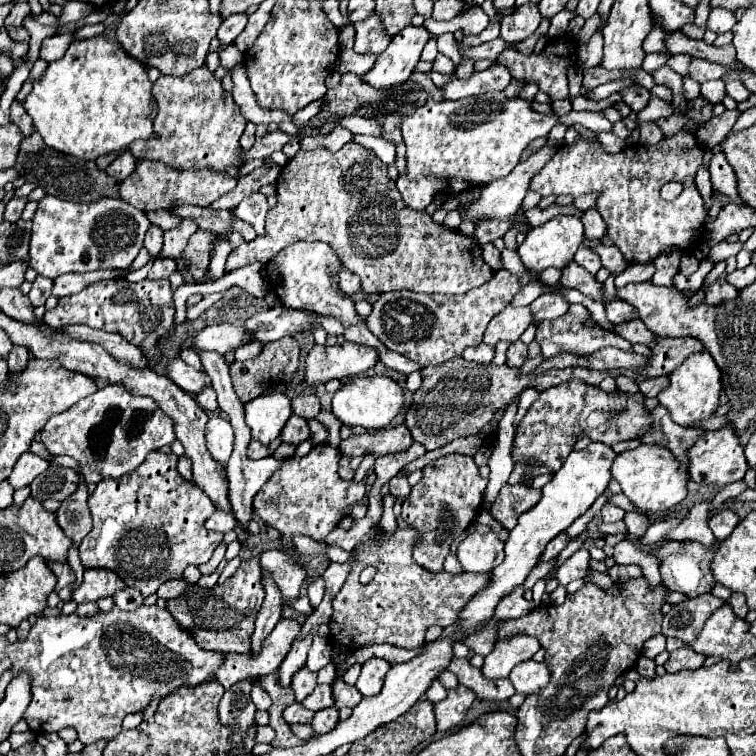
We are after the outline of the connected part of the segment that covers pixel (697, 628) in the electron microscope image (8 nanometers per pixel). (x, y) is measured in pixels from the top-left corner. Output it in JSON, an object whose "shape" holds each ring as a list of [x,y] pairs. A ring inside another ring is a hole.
{"shape":[[[707,593],[707,597],[687,599],[679,605],[673,605],[669,613],[663,615],[663,635],[677,637],[685,643],[693,643],[695,637],[701,633],[707,617],[723,605],[721,599]]]}

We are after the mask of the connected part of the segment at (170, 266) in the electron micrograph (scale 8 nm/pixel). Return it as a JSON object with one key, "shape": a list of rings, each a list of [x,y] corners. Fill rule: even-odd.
{"shape":[[[157,257],[153,261],[153,267],[149,269],[149,279],[167,279],[173,271],[175,271],[175,261],[173,259],[165,259],[165,257]]]}

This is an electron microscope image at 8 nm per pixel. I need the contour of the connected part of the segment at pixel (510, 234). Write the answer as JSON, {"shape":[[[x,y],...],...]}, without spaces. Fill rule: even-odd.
{"shape":[[[523,225],[523,227],[511,227],[511,229],[503,235],[505,247],[509,247],[509,249],[517,249],[517,245],[515,245],[515,235],[517,235],[517,233],[527,233],[527,231],[529,231],[529,225]]]}

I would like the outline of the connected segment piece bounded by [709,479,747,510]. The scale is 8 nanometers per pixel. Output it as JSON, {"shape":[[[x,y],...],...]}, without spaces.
{"shape":[[[742,479],[741,481],[737,481],[733,484],[729,484],[724,486],[713,499],[709,510],[713,510],[718,508],[723,502],[725,502],[729,498],[734,498],[740,495],[747,489],[746,482]]]}

